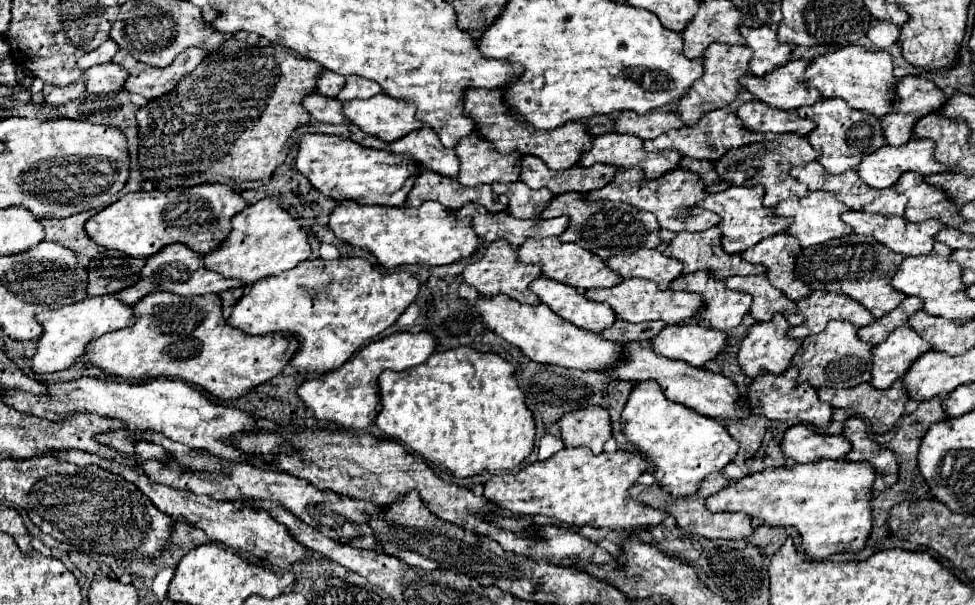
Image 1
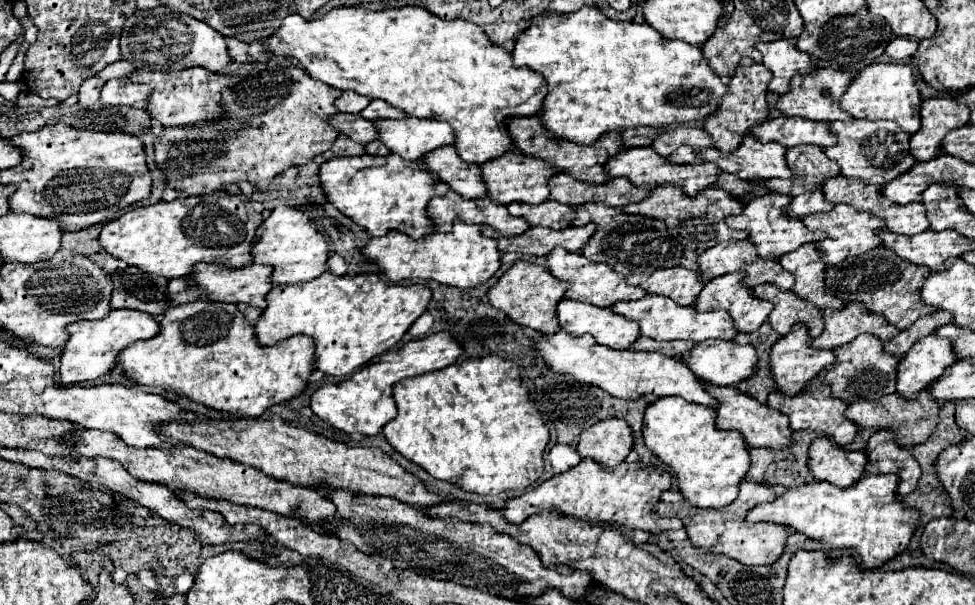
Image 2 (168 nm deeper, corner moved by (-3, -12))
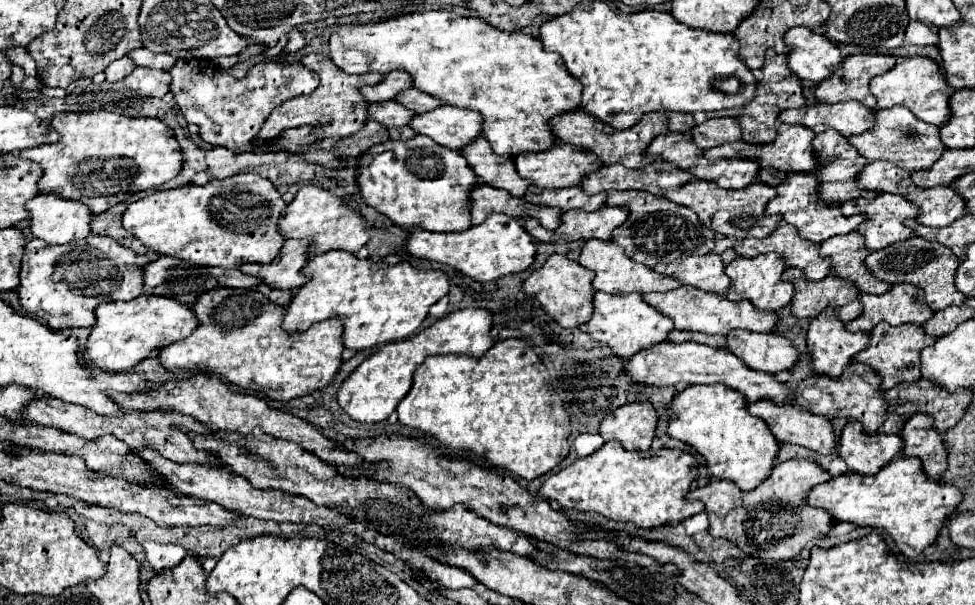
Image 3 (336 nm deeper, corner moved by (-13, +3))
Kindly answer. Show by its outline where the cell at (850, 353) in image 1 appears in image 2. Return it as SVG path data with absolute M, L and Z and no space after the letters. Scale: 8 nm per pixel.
M859 334L853 342L843 344L833 352L839 358L839 362L831 370L825 370L821 380L831 386L831 392L835 398L847 400L851 404L857 400L877 400L885 394L895 392L899 356L891 356L883 352L883 342L877 336Z

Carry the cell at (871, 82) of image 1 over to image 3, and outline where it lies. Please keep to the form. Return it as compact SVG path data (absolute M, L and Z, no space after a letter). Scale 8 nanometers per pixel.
M907 57L899 63L895 63L893 69L889 69L883 75L877 75L869 83L871 95L877 99L879 109L887 109L893 105L905 105L911 109L921 121L931 125L943 125L949 117L949 91L947 81L939 65L929 57Z

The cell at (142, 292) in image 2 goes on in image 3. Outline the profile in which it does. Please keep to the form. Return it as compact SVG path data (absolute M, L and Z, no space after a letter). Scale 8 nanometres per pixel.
M159 257L141 269L143 293L171 297L183 305L193 305L193 301L217 287L217 281L207 273L205 267L197 267L177 257Z

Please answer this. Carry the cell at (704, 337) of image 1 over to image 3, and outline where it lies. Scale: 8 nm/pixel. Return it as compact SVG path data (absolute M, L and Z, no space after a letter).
M733 329L727 333L725 349L737 355L747 367L777 373L791 369L799 357L789 339L777 333L753 333Z

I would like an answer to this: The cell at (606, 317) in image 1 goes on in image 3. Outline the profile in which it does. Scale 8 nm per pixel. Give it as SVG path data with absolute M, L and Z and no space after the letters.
M597 291L593 295L593 317L585 323L585 327L587 327L587 335L593 341L609 345L617 357L625 359L641 349L647 349L667 339L667 333L673 329L673 323L665 315L657 313L657 309L653 309L651 305L645 305L639 293L609 295L609 293Z

